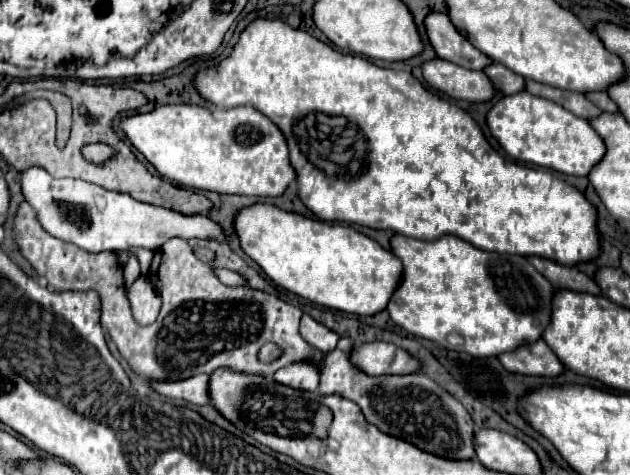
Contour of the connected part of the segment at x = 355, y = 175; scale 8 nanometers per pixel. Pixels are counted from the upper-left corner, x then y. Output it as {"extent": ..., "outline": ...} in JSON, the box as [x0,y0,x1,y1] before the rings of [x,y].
{"extent":[194,17,600,265],"outline":[[[256,17],[240,33],[238,43],[234,45],[232,53],[226,59],[222,59],[218,65],[208,67],[206,71],[198,71],[194,75],[194,87],[202,99],[210,101],[216,107],[228,109],[228,107],[238,107],[238,105],[250,105],[250,107],[258,109],[260,113],[264,113],[268,119],[272,119],[272,123],[276,123],[276,127],[284,133],[286,143],[288,143],[290,163],[296,171],[298,197],[322,221],[340,221],[340,223],[356,223],[356,225],[364,225],[364,227],[372,227],[372,229],[390,229],[394,233],[416,237],[416,239],[438,239],[446,233],[452,233],[452,235],[458,235],[460,239],[464,239],[484,251],[512,253],[512,255],[538,255],[538,257],[548,257],[552,261],[558,261],[562,265],[576,265],[578,261],[594,259],[600,251],[598,233],[596,233],[596,209],[576,187],[554,177],[546,169],[522,167],[518,163],[504,159],[498,151],[494,151],[490,147],[490,143],[482,135],[480,127],[474,123],[474,119],[466,111],[462,111],[460,107],[452,105],[450,101],[440,99],[438,95],[424,89],[422,83],[414,75],[410,75],[406,71],[376,67],[372,61],[358,57],[358,55],[340,53],[340,51],[332,49],[330,45],[318,41],[316,37],[308,35],[306,31],[290,27],[282,19]]]}

